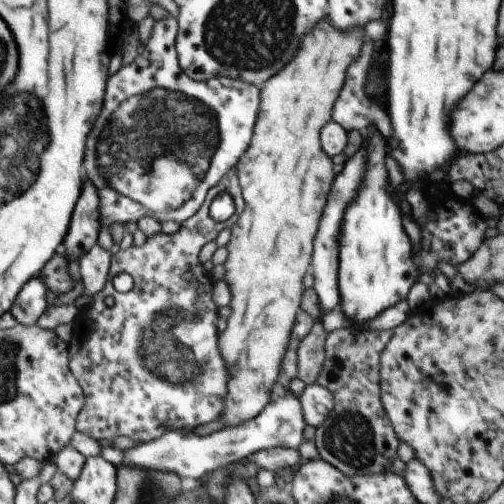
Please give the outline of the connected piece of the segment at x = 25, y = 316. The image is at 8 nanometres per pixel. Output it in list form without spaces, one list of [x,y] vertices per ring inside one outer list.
[[[38,277],[28,279],[18,294],[18,300],[10,312],[21,325],[36,325],[42,313],[50,306],[46,301],[48,289]]]

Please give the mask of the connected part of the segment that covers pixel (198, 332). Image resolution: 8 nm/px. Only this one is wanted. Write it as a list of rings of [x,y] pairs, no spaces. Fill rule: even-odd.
[[[231,169],[227,172],[226,175],[220,179],[218,184],[215,184],[214,187],[209,189],[206,193],[206,199],[204,204],[198,209],[198,212],[181,222],[181,227],[174,232],[173,234],[164,234],[162,231],[157,232],[156,234],[150,235],[142,246],[132,245],[126,250],[120,249],[115,255],[111,258],[110,265],[110,274],[108,275],[108,280],[104,285],[104,288],[91,296],[90,302],[85,305],[81,311],[75,316],[73,320],[74,329],[72,331],[71,343],[72,348],[70,348],[70,370],[74,375],[74,378],[80,383],[82,387],[86,402],[82,406],[82,410],[78,413],[77,419],[79,420],[78,427],[79,429],[88,436],[91,436],[94,440],[110,440],[116,438],[116,436],[128,436],[132,438],[134,442],[138,443],[147,443],[148,441],[157,439],[162,435],[166,434],[168,431],[182,431],[186,429],[189,433],[200,433],[203,429],[204,424],[212,422],[212,420],[220,419],[222,416],[222,410],[224,410],[224,400],[226,400],[226,384],[228,384],[228,370],[226,370],[226,362],[222,360],[220,356],[220,348],[218,348],[218,334],[224,332],[226,328],[226,318],[222,318],[218,314],[218,308],[216,304],[212,302],[212,280],[210,276],[206,274],[206,270],[202,268],[200,264],[200,250],[204,244],[208,244],[208,240],[214,240],[224,228],[236,224],[238,217],[242,214],[244,210],[244,200],[242,200],[242,192],[240,192],[240,184],[238,184],[238,178],[236,178],[236,170]],[[223,192],[227,192],[235,202],[235,213],[224,222],[216,222],[209,213],[209,206],[212,204],[212,201]],[[119,272],[127,272],[132,276],[134,280],[134,287],[127,293],[121,293],[114,289],[112,285],[113,275]],[[198,362],[202,362],[202,370],[198,370]]]

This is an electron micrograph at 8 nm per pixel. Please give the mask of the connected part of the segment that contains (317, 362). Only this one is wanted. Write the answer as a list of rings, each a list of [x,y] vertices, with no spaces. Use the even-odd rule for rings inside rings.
[[[317,321],[298,347],[297,378],[304,384],[313,385],[317,382],[324,364],[327,335],[322,322]]]

